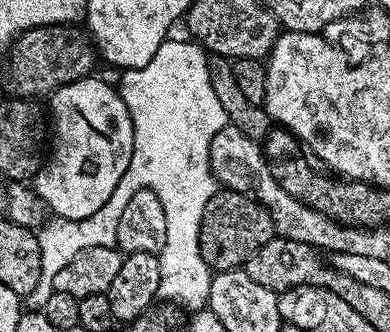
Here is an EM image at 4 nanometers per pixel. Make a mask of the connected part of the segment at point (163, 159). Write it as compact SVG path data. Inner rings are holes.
M186 40L164 41L145 67L128 69L120 76L123 78L117 81L117 88L133 119L133 159L129 159L129 167L125 175L121 175L121 183L113 187L113 195L109 195L105 207L93 211L93 215L85 219L48 220L38 230L41 275L55 276L87 245L114 246L117 222L129 199L133 199L137 191L154 189L161 194L165 207L165 247L158 254L161 263L158 300L177 305L184 311L199 311L207 305L213 271L201 255L199 232L205 203L217 192L208 145L213 143L213 135L229 122L210 83L208 54L202 45Z

